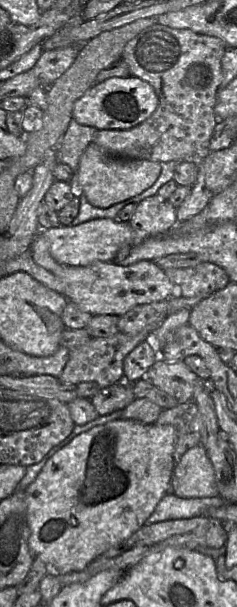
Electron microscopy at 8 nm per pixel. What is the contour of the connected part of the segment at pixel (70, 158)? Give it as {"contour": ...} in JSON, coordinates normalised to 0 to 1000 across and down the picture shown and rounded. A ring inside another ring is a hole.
{"contour":[[[304,194],[270,224],[236,241],[241,269],[287,272],[304,278],[308,290],[346,252],[392,234],[405,216],[397,209],[338,206]]]}

